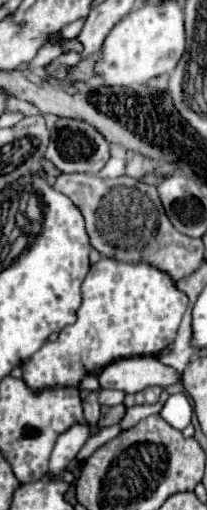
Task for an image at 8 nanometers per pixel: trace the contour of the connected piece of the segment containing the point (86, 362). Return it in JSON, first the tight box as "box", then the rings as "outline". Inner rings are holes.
{"box":[21,257,189,393],"outline":[[[103,257],[91,267],[89,275],[85,277],[81,285],[81,293],[83,293],[83,303],[77,311],[77,321],[65,327],[59,333],[57,341],[45,343],[33,357],[29,357],[21,365],[23,381],[35,393],[43,389],[77,387],[85,375],[99,373],[105,365],[117,359],[139,357],[139,355],[159,355],[163,349],[167,349],[175,341],[177,327],[189,303],[189,299],[185,297],[185,293],[181,293],[181,289],[177,289],[169,273],[157,269],[151,263],[125,263],[125,261],[117,261],[109,257]]]}

